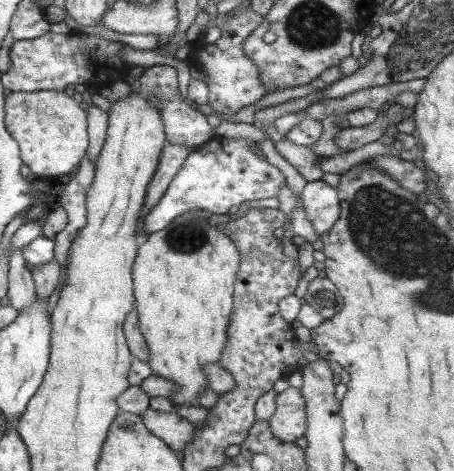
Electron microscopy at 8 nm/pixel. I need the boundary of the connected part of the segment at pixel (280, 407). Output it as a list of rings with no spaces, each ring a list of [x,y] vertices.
[[[288,386],[277,394],[275,411],[267,420],[270,433],[292,443],[306,432],[306,402],[299,388]]]

